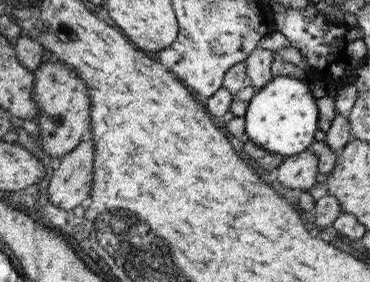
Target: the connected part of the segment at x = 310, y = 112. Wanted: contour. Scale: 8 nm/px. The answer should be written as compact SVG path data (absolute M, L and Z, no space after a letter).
M302 76L271 78L254 93L243 114L244 136L260 148L279 154L282 158L308 150L317 129L317 104L307 81Z

